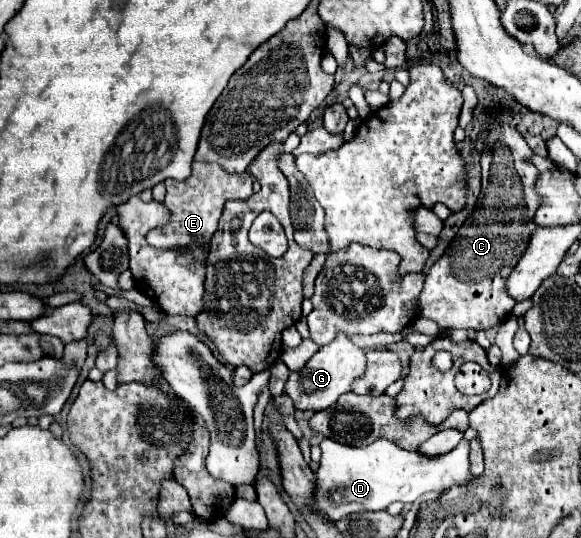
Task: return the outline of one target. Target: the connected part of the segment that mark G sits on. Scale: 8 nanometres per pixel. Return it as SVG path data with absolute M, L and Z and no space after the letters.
M340 334L332 344L320 346L320 350L300 370L290 372L284 392L292 398L296 410L312 410L312 412L326 410L338 400L338 396L350 392L352 380L356 376L362 376L364 368L366 368L364 350L354 346L346 334Z

